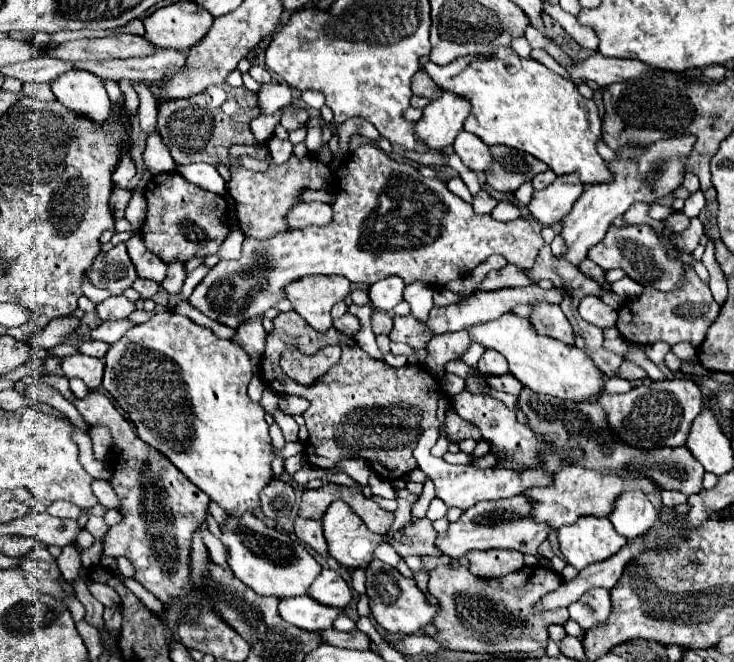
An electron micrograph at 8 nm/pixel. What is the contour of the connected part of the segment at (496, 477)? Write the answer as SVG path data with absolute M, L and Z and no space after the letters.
M435 427L424 429L424 433L420 435L416 449L414 449L414 459L418 463L418 467L428 473L428 477L434 481L434 489L436 497L440 501L446 503L446 507L458 507L458 509L470 509L472 505L476 505L478 501L496 501L496 499L506 499L506 497L514 497L530 487L544 487L546 483L552 483L552 471L556 467L566 467L570 463L570 459L580 459L582 451L580 449L572 449L570 455L564 455L564 451L552 451L552 449L544 449L544 467L546 471L538 469L538 471L524 471L524 473L516 473L516 471L508 471L508 469L500 469L500 467L488 467L488 469L476 469L472 465L450 465L444 459L432 457L430 449L435 445L440 437L439 430Z

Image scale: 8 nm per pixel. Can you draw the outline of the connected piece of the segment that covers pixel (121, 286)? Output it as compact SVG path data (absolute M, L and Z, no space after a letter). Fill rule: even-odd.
M118 243L110 251L98 253L90 271L86 271L86 277L92 285L108 289L112 295L122 295L124 289L128 289L138 275L126 253L126 245Z

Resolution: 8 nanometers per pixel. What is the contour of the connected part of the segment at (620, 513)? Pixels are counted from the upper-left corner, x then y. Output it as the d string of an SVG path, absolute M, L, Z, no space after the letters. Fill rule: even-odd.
M624 491L618 495L608 519L620 535L638 537L654 527L656 509L642 491Z

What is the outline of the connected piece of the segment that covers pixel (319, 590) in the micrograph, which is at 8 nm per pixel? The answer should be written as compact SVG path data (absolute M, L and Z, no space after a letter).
M326 569L314 579L314 583L308 589L308 595L318 603L342 609L350 603L352 589L348 587L348 583L336 571Z

